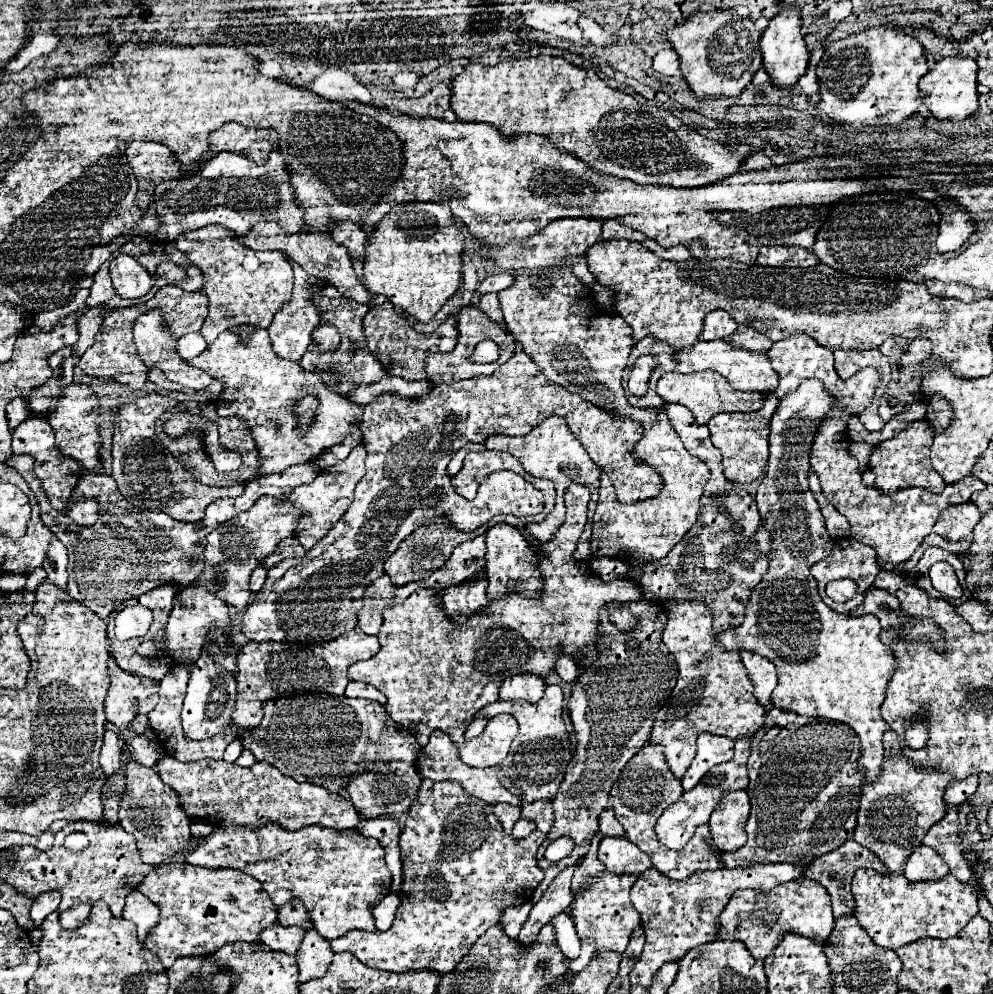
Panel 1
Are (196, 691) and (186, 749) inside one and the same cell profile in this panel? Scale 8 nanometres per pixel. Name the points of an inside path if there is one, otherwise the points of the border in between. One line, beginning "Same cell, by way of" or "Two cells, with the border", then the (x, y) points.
Two cells, with the border (192, 664), (192, 672), (186, 687), (186, 696), (183, 700), (180, 717), (184, 737), (194, 741), (205, 741), (217, 736)

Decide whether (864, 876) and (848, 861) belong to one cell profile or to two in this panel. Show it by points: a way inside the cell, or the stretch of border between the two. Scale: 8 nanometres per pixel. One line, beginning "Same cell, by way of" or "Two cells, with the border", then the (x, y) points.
Two cells, with the border (853, 914), (854, 896), (851, 884), (855, 872), (861, 868), (872, 868), (883, 874), (892, 873)

